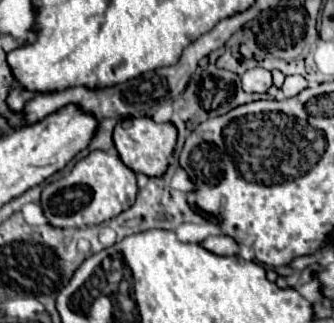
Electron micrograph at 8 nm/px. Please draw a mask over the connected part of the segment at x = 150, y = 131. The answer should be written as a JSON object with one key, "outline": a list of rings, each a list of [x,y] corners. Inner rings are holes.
{"outline":[[[150,117],[126,119],[114,127],[114,145],[126,167],[134,173],[144,173],[148,177],[162,177],[168,167],[168,157],[176,145],[176,127],[172,123],[154,123]]]}

